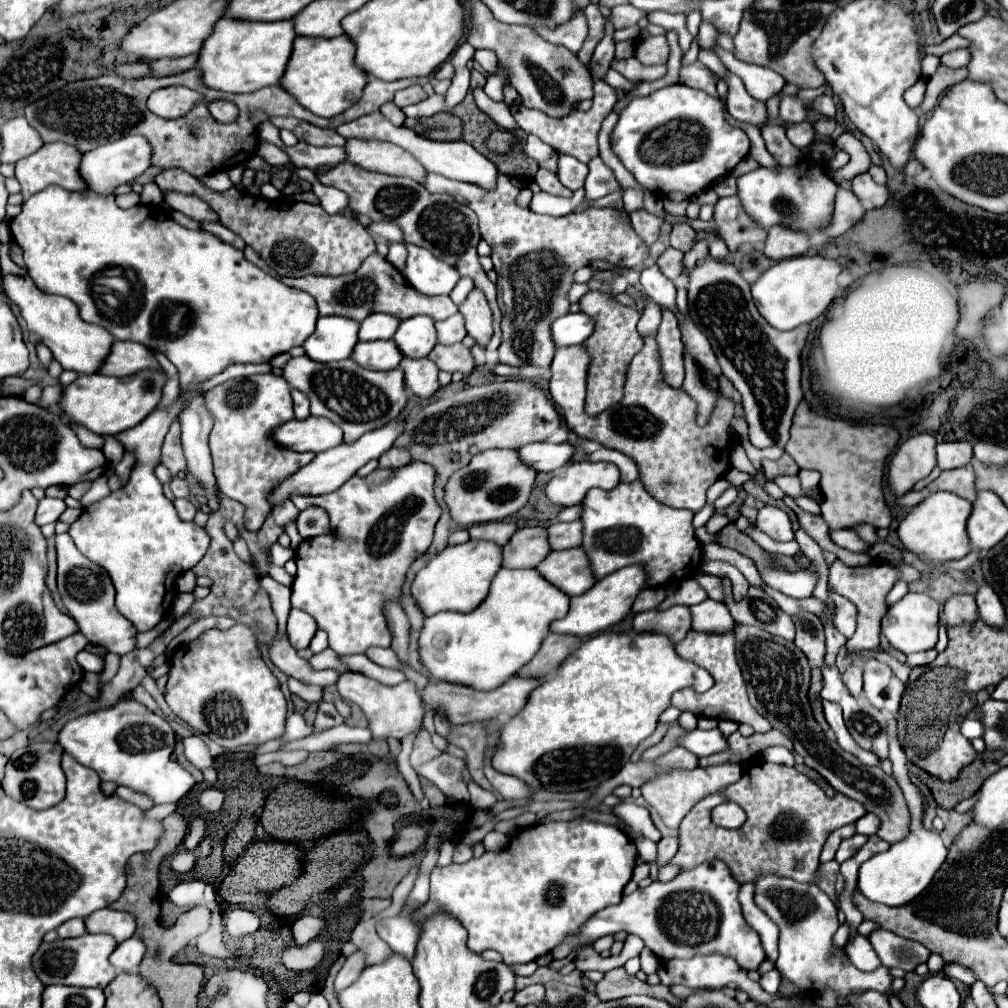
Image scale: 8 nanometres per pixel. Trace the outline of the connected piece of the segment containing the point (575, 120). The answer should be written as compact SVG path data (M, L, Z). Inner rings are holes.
M593 78L593 92L595 92L595 98L593 98L593 106L589 110L580 112L573 109L569 116L560 120L553 119L539 110L529 109L523 105L511 106L510 110L520 129L528 134L535 134L537 138L547 142L553 150L557 150L561 154L569 154L569 156L577 158L579 162L587 164L599 154L597 134L601 130L601 122L605 120L605 116L613 110L613 106L619 100L617 90L611 88L609 84L605 84L603 80L597 80L597 78Z

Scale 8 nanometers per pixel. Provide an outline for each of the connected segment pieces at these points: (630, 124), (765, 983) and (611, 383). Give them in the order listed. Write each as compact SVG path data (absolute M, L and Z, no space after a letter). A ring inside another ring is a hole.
M673 84L645 98L633 98L619 114L611 146L643 188L657 194L683 192L693 196L731 172L747 156L749 138L727 122L723 98Z
M775 968L765 972L765 974L761 974L761 980L759 980L761 988L765 992L769 992L769 994L777 994L779 992L779 982L781 982L781 976L779 976L779 972Z
M587 292L579 300L581 312L587 316L593 316L595 328L593 334L583 342L585 350L591 356L589 368L587 368L587 404L585 410L589 416L599 416L605 412L605 408L611 408L613 404L621 402L623 396L623 386L625 386L625 372L629 366L629 360L641 350L641 336L635 330L635 324L639 320L639 312L631 306L621 306L611 300L609 294L603 292Z

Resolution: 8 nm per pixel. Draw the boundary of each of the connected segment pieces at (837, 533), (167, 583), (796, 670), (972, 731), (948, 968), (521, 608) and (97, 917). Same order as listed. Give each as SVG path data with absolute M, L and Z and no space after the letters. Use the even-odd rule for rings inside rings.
M829 530L829 536L837 546L847 548L851 552L863 552L867 546L863 540L857 538L857 534L853 530Z
M231 364L225 372L211 376L191 390L181 390L171 408L155 408L145 420L141 420L141 424L127 430L125 438L117 438L127 450L135 452L137 458L137 468L131 472L129 482L121 490L111 492L107 498L85 506L81 516L69 526L69 536L81 554L109 572L117 590L117 610L129 618L139 632L151 630L163 616L169 614L171 602L177 594L173 586L179 570L193 568L206 554L211 541L205 528L195 522L183 522L171 500L165 498L163 486L153 474L153 468L159 464L161 442L173 420L179 418L179 412L195 394L237 376L251 376L269 370L269 364Z
M737 624L737 660L747 680L747 692L751 704L761 716L765 716L773 728L779 728L783 734L793 738L795 752L803 756L805 764L817 770L837 792L861 802L867 812L873 812L881 818L879 838L885 838L889 844L903 840L911 832L911 812L905 802L905 796L893 776L887 776L881 768L863 766L853 754L845 752L837 742L825 738L821 726L811 714L807 700L809 690L809 664L801 650L793 642L779 636L769 636L765 630L755 626Z
M967 718L967 720L963 720L963 724L961 724L961 732L963 732L969 740L981 738L981 736L983 736L983 722L981 722L981 720L975 720L975 718Z
M947 962L943 966L943 974L949 976L949 978L955 978L955 980L967 984L967 986L971 986L971 984L975 984L979 980L977 974L973 974L973 970L969 970L969 968L961 966L961 964L953 964L953 962Z
M501 568L491 582L487 600L473 612L439 612L425 618L419 634L419 658L427 670L425 676L477 690L493 690L535 656L549 622L563 618L567 610L569 596L543 580L537 570Z
M111 908L97 910L85 918L85 928L89 934L111 934L117 944L133 936L135 932L135 918L127 912L117 912Z

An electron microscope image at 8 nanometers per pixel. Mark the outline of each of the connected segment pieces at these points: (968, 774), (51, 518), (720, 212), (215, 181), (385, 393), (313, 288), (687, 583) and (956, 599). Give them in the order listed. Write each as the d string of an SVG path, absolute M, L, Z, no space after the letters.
M975 760L973 764L969 764L969 766L959 774L957 780L953 780L953 782L943 782L943 780L935 778L935 776L927 774L925 770L917 768L915 764L909 764L909 772L915 774L921 782L925 782L925 784L929 786L929 790L933 792L933 798L937 800L937 804L939 804L943 810L951 810L951 808L955 808L961 800L971 798L971 796L979 790L981 782L983 782L989 774L993 774L997 768L999 768L999 766L993 764L993 762L977 762L977 760Z
M45 496L43 500L39 500L37 514L35 514L35 522L37 522L39 526L49 524L49 522L57 522L65 508L67 508L67 506L65 506L65 502L63 502L61 498L47 498L47 496Z
M737 196L719 198L719 202L715 204L715 230L717 236L725 240L731 252L737 252L745 244L755 246L757 242L763 242L767 236L765 230L751 224Z
M225 170L215 172L215 174L209 174L209 176L201 176L199 180L201 180L201 184L205 184L207 188L211 188L215 192L225 192L225 190L229 190L233 186Z
M307 356L291 358L283 366L283 378L305 392L311 400L311 414L325 416L343 430L343 442L353 442L365 432L381 428L399 418L407 404L403 372L399 368L387 372L373 372L357 366L353 360L339 360L329 364L319 364Z
M371 254L369 258L365 258L361 268L353 274L345 274L345 276L337 276L337 278L331 278L331 276L293 278L293 288L299 288L299 290L305 290L307 294L311 294L317 302L321 316L345 316L345 318L351 318L357 322L361 322L365 316L373 314L373 312L397 316L399 320L413 318L419 314L429 316L433 320L445 320L457 312L457 308L449 296L425 296L425 294L417 292L415 288L411 288L407 284L407 280L401 276L401 272L397 272L379 254Z
M693 578L683 580L677 592L679 592L679 594L675 594L675 596L671 596L671 598L665 598L657 608L659 608L659 610L665 610L665 608L671 608L673 604L693 606L693 604L703 602L703 600L707 598L707 592L705 592L705 590L703 590L703 588L701 588Z
M955 594L943 606L943 618L947 624L973 622L977 618L977 604L971 594Z

